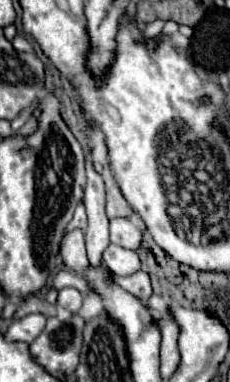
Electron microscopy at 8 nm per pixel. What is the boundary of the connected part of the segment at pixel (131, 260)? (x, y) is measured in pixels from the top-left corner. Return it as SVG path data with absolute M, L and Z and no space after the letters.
M109 245L103 253L103 263L115 275L131 275L139 271L139 257L131 249L123 249L119 245Z

